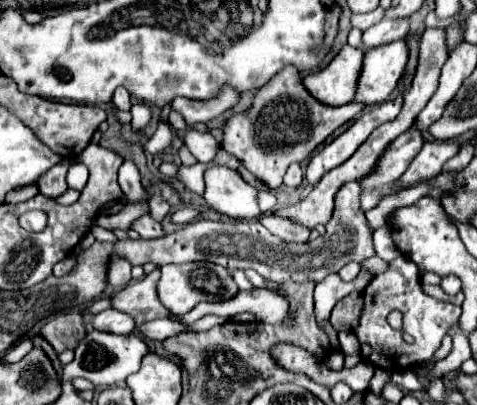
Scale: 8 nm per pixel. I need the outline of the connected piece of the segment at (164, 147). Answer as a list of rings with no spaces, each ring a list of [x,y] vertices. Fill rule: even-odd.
[[[163,121],[158,122],[158,127],[153,136],[143,146],[150,154],[157,154],[169,150],[172,144],[172,132]]]

